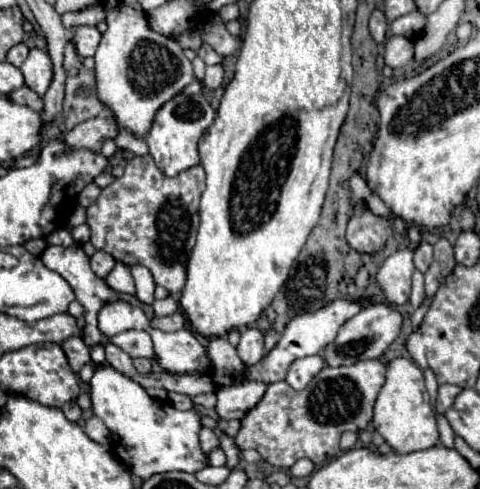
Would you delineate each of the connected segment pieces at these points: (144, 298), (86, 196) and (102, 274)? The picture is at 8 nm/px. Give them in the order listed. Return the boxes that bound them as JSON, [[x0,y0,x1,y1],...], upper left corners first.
[[130,266,154,304],[78,184,100,208],[90,250,116,278]]

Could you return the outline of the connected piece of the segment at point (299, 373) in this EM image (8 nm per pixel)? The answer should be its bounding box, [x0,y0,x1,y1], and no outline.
[286,356,324,390]

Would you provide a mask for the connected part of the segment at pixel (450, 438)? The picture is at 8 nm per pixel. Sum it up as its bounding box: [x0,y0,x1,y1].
[436,414,454,448]

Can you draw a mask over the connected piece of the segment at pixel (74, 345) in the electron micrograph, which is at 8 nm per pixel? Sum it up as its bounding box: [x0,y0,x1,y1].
[60,336,90,372]

